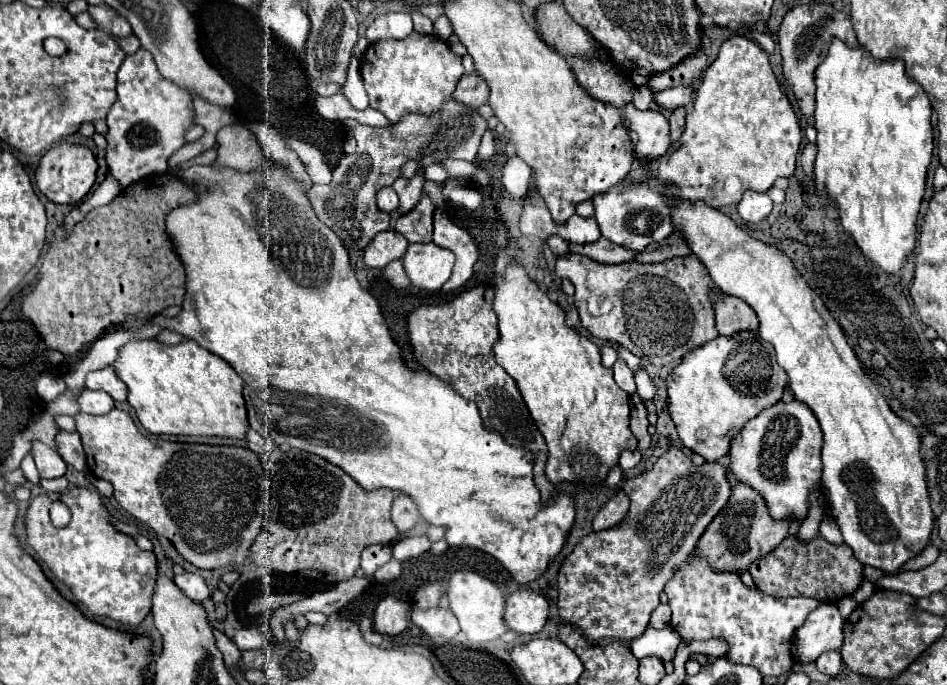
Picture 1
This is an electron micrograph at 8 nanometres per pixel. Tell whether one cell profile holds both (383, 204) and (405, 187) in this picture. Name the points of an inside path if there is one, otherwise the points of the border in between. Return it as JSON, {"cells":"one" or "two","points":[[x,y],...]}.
{"cells":"two","points":[[391,186],[392,188],[394,188],[399,198],[399,208],[397,210]]}

